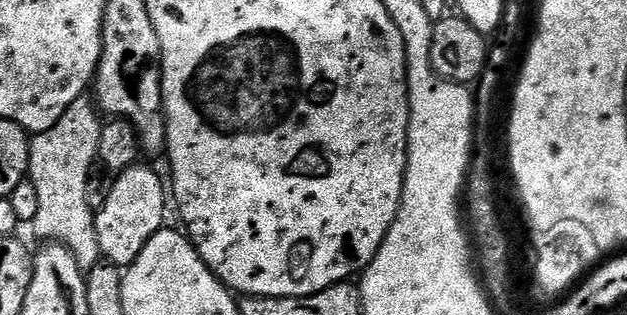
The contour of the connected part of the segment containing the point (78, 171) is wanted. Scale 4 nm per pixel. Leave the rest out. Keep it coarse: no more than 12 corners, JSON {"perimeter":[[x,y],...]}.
{"perimeter":[[90,97],[29,142],[39,238],[101,262],[87,177],[103,131]]}

